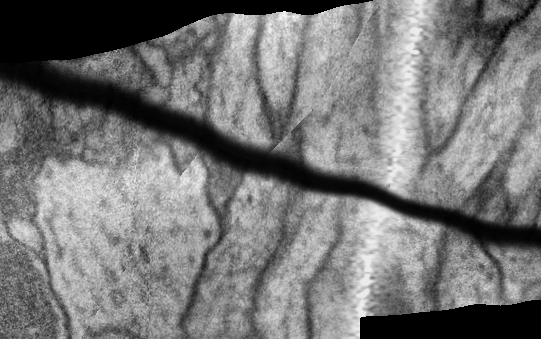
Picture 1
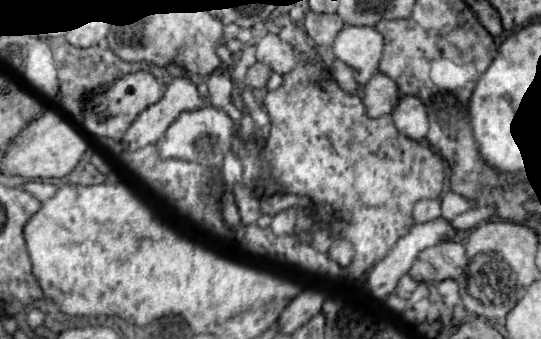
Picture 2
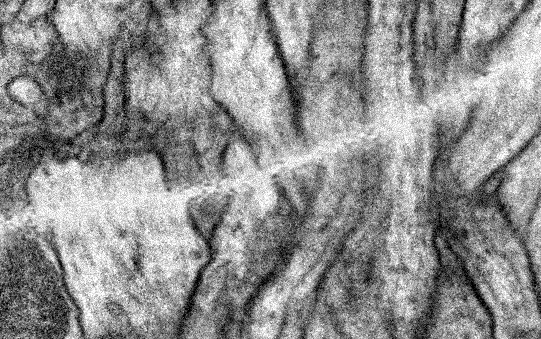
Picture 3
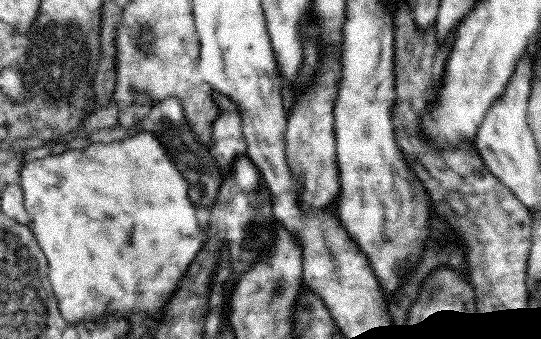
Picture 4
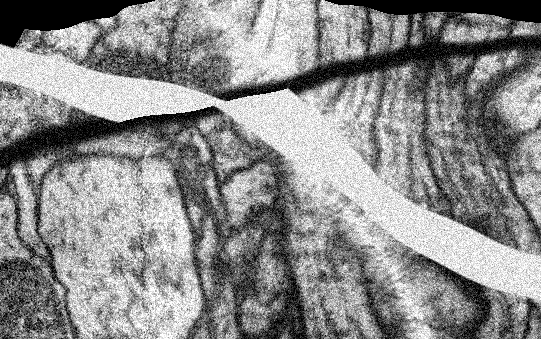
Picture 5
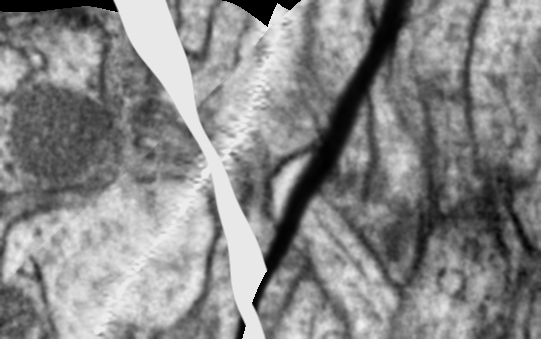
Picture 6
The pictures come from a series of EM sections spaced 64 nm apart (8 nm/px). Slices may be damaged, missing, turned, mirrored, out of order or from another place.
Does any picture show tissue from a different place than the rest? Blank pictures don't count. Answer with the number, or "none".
2

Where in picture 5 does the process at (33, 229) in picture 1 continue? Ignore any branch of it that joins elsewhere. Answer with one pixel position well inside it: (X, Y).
(28, 205)

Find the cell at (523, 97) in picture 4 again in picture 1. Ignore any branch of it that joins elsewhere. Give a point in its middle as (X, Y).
(531, 155)

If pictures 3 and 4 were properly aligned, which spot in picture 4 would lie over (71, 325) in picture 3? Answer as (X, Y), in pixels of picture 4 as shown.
(54, 318)

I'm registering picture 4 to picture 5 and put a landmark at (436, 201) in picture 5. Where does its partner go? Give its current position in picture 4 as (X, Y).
(406, 184)

